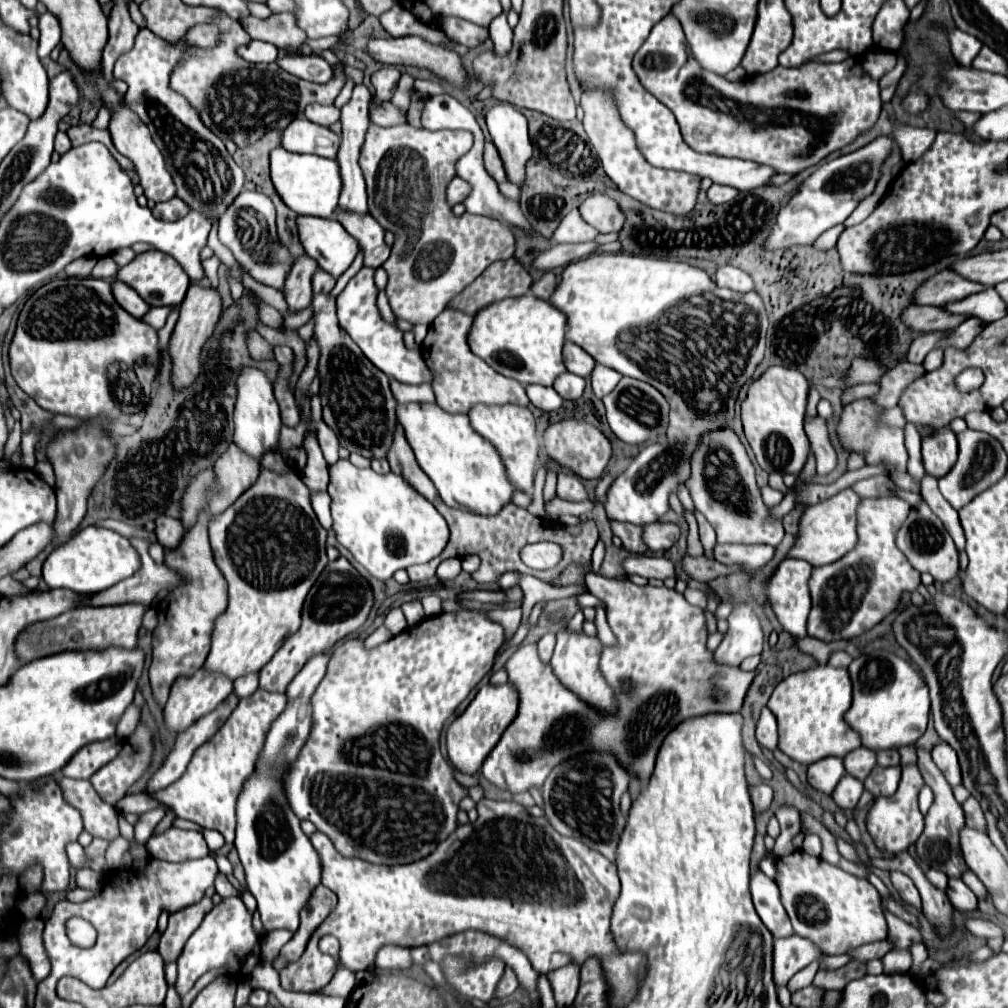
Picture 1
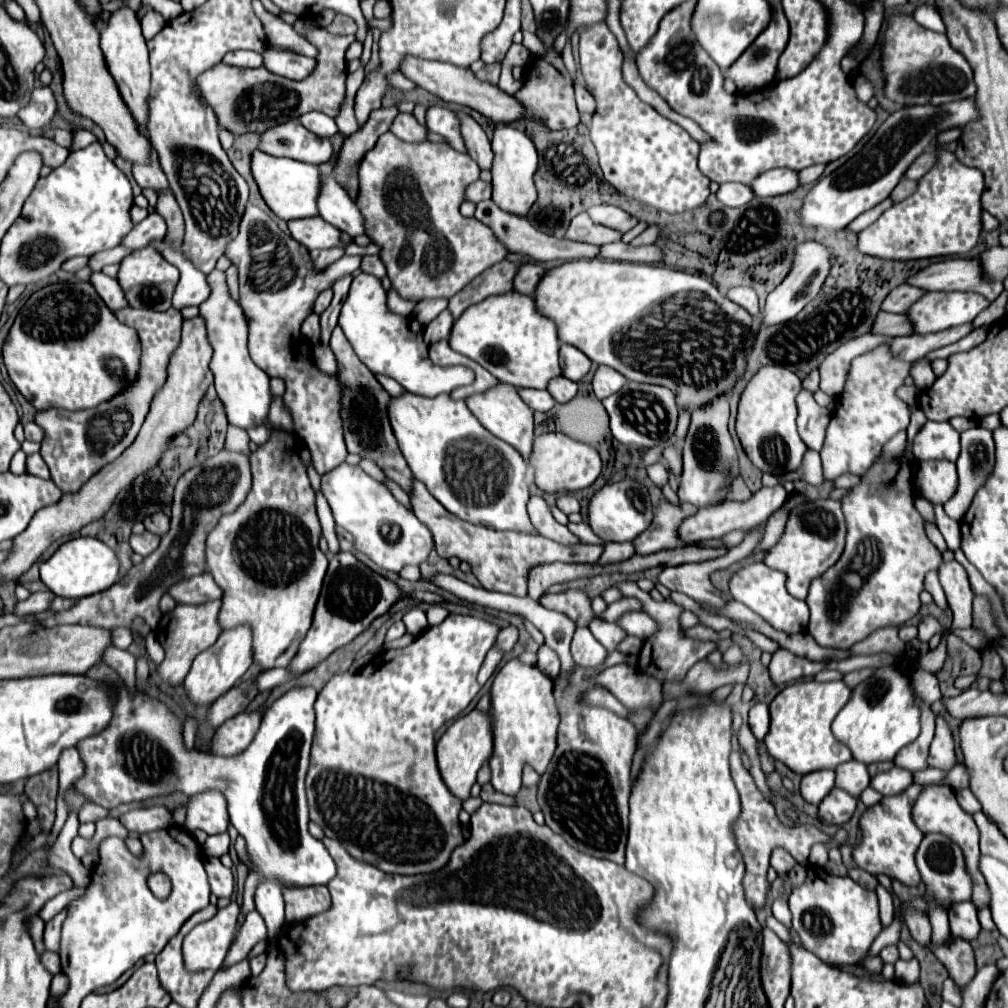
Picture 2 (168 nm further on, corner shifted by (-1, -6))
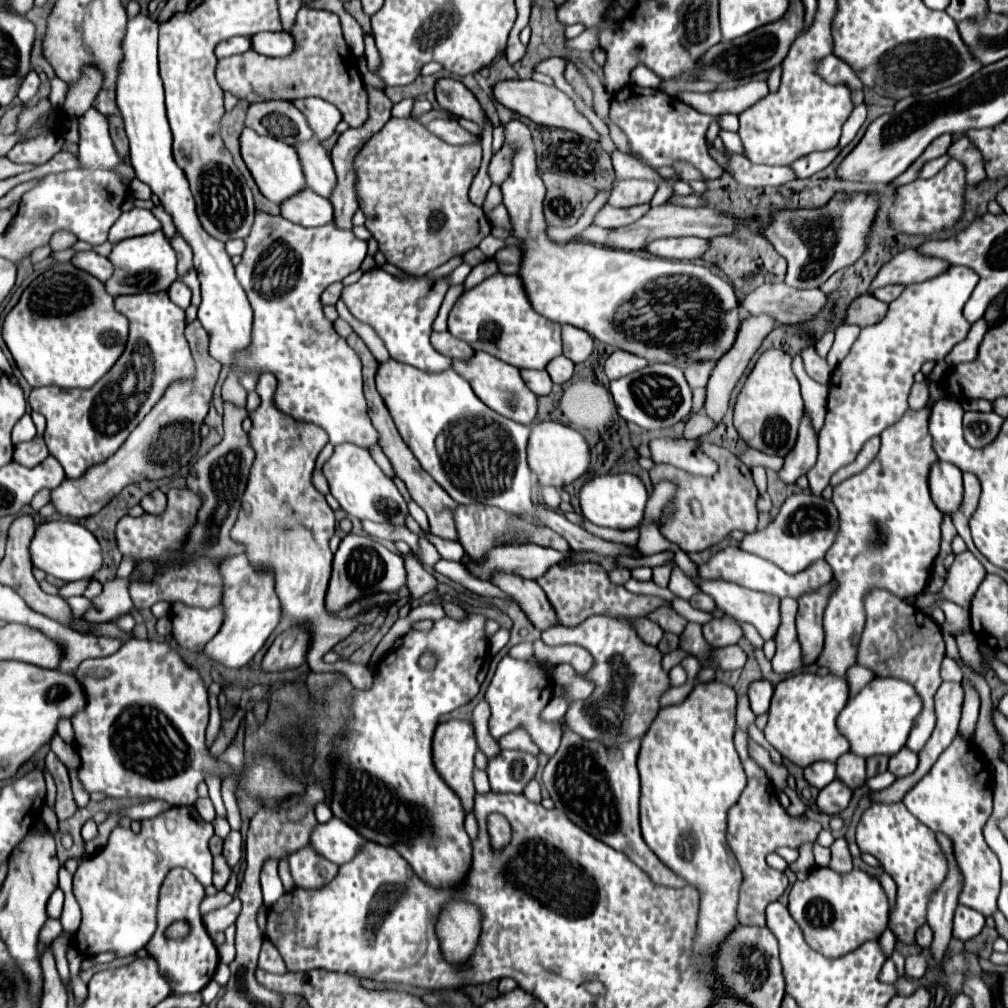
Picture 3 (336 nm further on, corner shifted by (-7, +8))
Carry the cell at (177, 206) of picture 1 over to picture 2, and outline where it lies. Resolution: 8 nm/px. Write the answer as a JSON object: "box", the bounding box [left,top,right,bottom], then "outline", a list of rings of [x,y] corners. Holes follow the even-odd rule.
{"box":[123,212,167,250],"outline":[[[151,212],[143,222],[133,226],[133,230],[123,240],[123,246],[129,250],[139,250],[149,246],[151,240],[161,240],[165,232],[167,232],[165,220],[157,212]]]}

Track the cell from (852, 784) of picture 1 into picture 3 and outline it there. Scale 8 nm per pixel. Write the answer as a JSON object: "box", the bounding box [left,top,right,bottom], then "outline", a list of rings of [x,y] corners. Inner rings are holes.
{"box":[817,778,851,816],"outline":[[[839,778],[833,780],[831,784],[827,784],[819,796],[817,796],[817,808],[825,814],[831,814],[831,816],[837,816],[841,814],[849,802],[851,802],[851,788],[845,786]]]}

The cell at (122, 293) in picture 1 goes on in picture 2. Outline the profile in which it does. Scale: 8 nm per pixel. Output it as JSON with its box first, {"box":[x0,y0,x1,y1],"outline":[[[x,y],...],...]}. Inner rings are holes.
{"box":[89,272,129,312],"outline":[[[93,272],[91,278],[89,278],[89,282],[95,286],[95,290],[99,292],[99,296],[107,304],[107,308],[111,308],[113,312],[119,310],[119,308],[129,306],[127,300],[125,300],[125,296],[123,296],[123,290],[121,290],[121,286],[119,286],[119,282],[115,278],[109,278],[103,272]]]}

